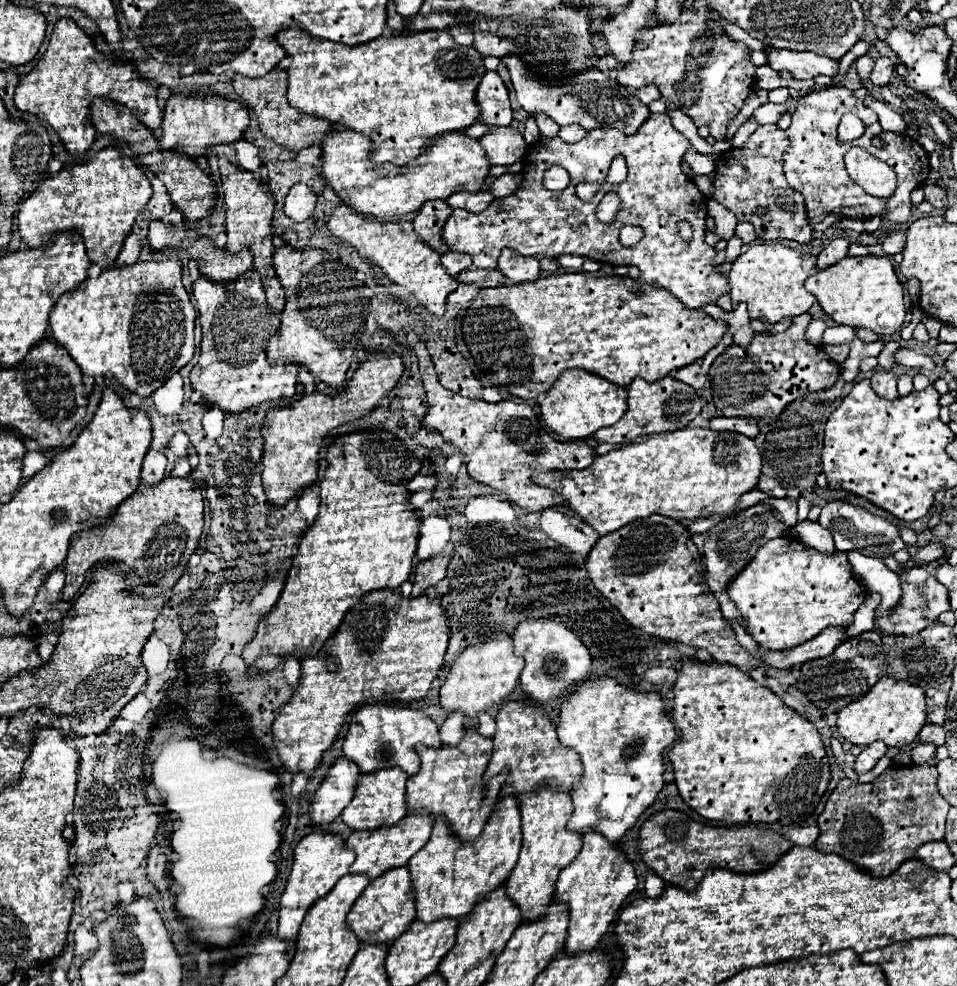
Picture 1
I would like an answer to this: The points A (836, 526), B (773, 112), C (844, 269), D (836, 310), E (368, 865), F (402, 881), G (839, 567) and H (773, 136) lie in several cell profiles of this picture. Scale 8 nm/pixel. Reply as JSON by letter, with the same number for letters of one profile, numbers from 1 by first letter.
{"A":1,"B":2,"C":3,"D":3,"E":4,"F":5,"G":6,"H":7}

